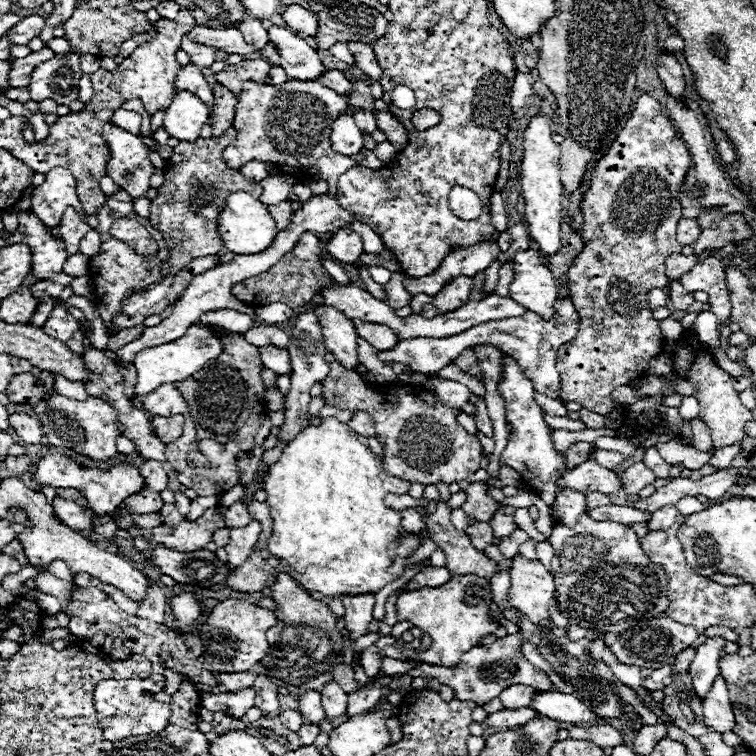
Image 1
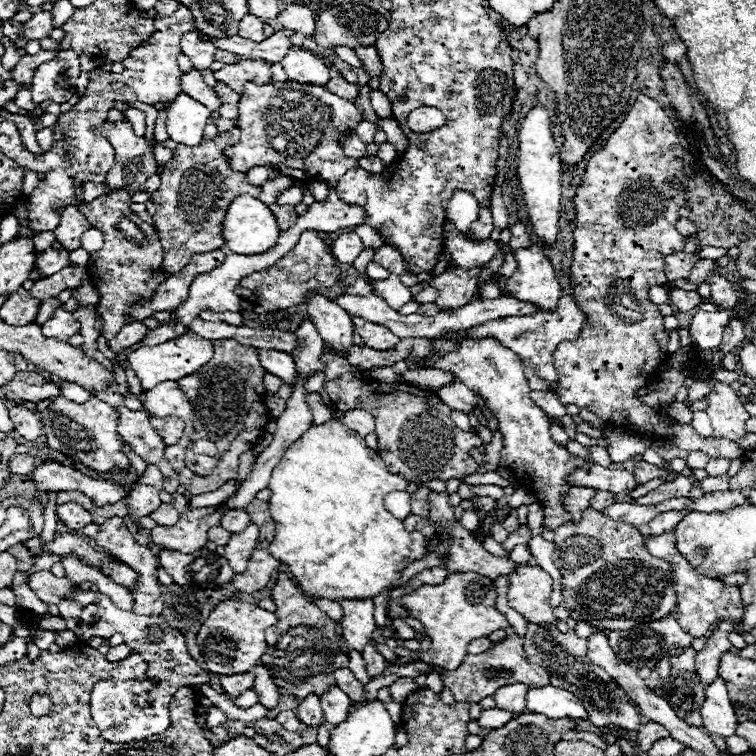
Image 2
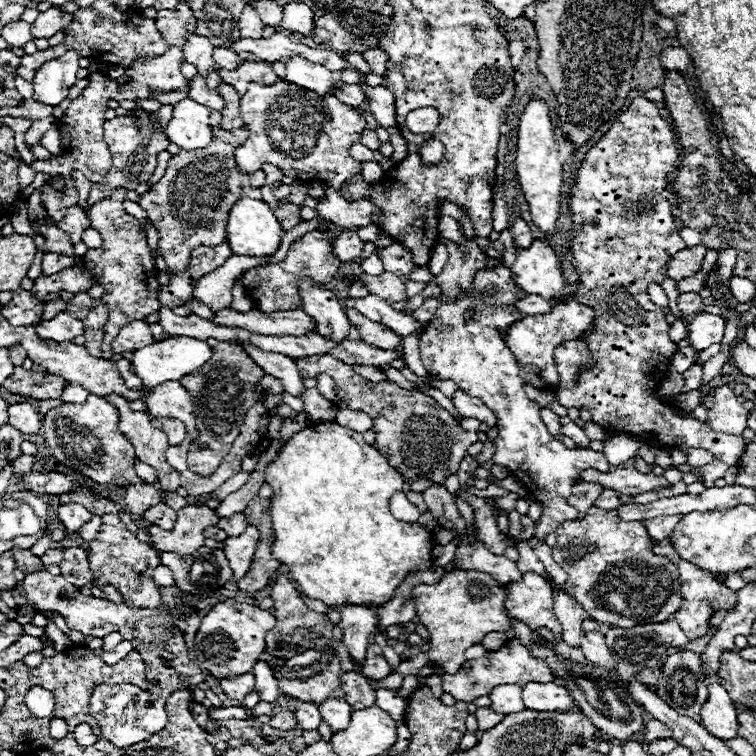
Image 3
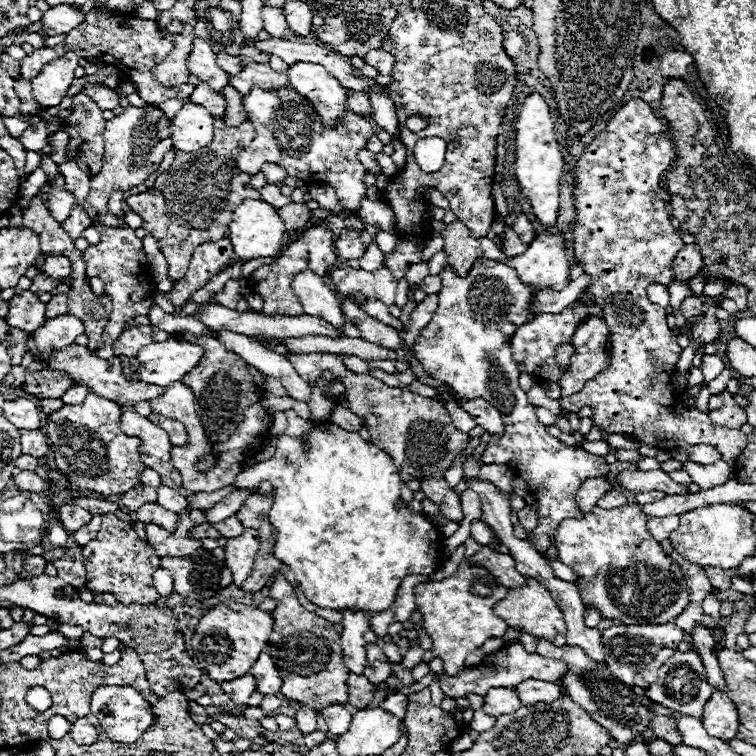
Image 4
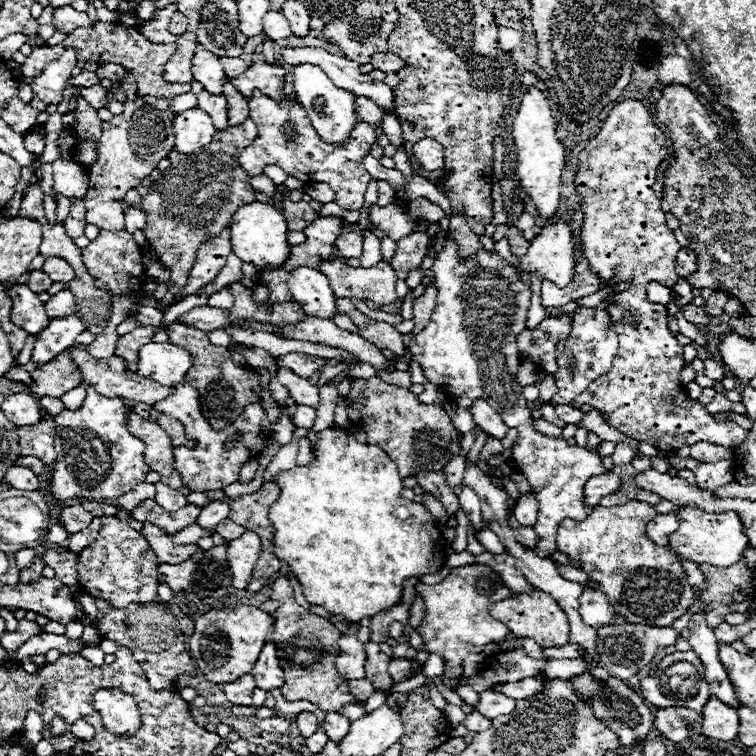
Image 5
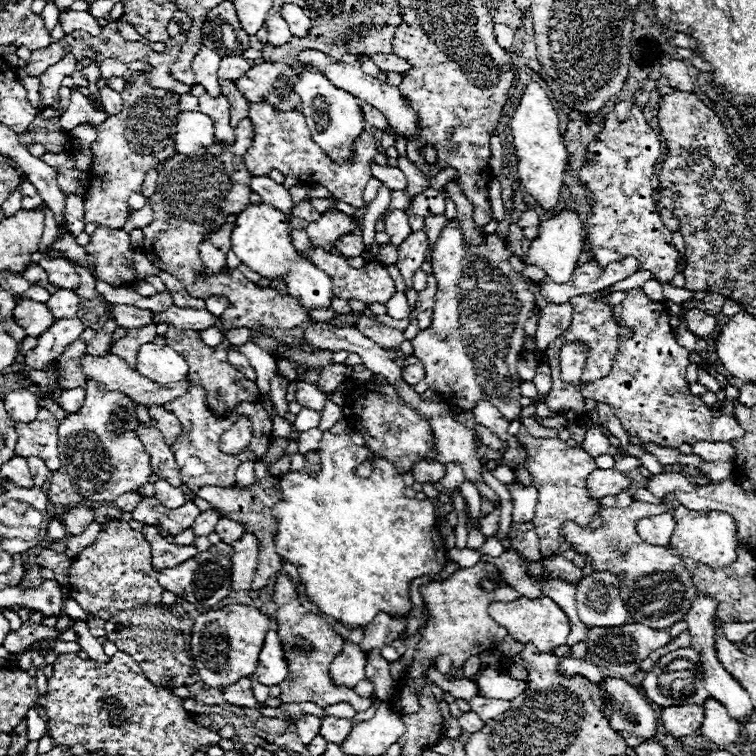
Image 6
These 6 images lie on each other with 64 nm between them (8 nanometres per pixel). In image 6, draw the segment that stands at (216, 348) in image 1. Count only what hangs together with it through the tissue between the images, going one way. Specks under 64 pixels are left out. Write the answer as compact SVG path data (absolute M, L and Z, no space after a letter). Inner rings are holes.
M150 342L140 346L136 370L156 384L172 384L186 380L188 362L170 346L156 346Z

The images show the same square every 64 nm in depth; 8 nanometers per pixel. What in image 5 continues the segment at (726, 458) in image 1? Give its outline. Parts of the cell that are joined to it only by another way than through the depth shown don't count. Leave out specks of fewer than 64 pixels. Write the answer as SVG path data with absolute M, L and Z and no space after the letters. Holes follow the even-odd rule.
M666 452L666 458L670 460L672 468L682 468L682 470L692 470L698 488L720 488L728 482L734 480L732 474L732 462L730 460L722 460L722 462L712 462L712 464L704 464L700 460L694 458L678 458L672 452Z

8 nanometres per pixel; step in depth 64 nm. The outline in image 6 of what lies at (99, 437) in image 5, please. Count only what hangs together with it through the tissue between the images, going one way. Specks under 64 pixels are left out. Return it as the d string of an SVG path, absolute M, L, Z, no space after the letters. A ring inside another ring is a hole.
M96 382L86 384L86 398L78 412L68 414L58 424L58 456L60 456L60 468L52 474L48 496L54 504L64 506L88 506L94 502L112 502L120 494L136 490L140 484L146 484L152 468L148 462L148 454L144 450L144 444L136 436L136 404L124 396L122 392L104 392L96 386Z

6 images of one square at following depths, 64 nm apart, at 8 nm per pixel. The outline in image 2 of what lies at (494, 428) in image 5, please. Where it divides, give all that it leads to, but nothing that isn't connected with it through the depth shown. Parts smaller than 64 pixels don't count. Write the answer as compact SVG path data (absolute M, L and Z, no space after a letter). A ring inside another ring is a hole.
M454 382L452 386L446 386L446 384L440 386L436 390L436 396L446 406L450 406L452 410L460 410L460 412L470 412L478 404L478 398L474 396L474 392L466 388L462 382Z

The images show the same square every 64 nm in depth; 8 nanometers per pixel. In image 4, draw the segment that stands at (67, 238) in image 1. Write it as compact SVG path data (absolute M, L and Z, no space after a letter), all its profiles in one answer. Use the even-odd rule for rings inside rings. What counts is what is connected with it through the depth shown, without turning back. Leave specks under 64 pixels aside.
M78 204L72 208L70 216L62 222L62 228L66 228L66 232L70 234L72 240L78 240L88 226L92 226L92 220L90 220L88 214L84 212L84 208L78 206Z

